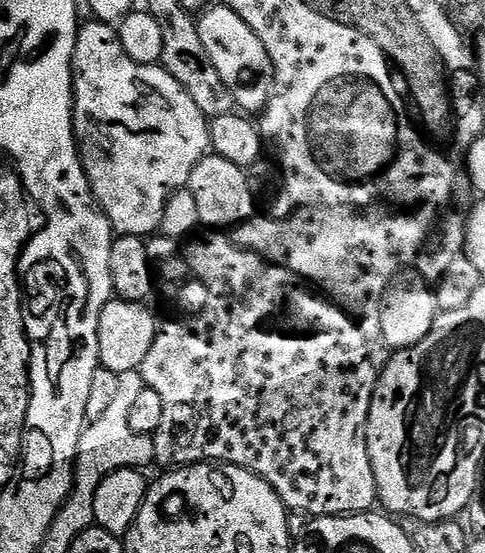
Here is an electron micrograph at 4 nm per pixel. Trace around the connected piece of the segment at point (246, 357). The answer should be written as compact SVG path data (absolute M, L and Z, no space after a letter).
M203 230L192 235L185 244L187 267L194 279L205 282L209 286L213 300L214 311L224 312L231 320L211 320L207 318L191 318L187 324L163 324L155 335L152 349L145 358L141 369L142 383L146 387L157 390L161 402L165 402L165 422L161 422L161 430L155 433L155 460L158 463L186 468L189 464L232 464L238 468L257 474L281 498L288 513L302 514L307 518L320 516L358 516L361 512L372 511L376 507L379 495L377 482L373 474L373 466L369 458L367 445L367 423L369 410L375 393L377 379L377 364L371 361L367 353L367 340L358 328L356 321L348 316L337 304L322 295L316 294L310 287L304 286L299 277L294 276L287 268L271 264L263 260L256 252L246 252L231 241L230 235L223 230Z

